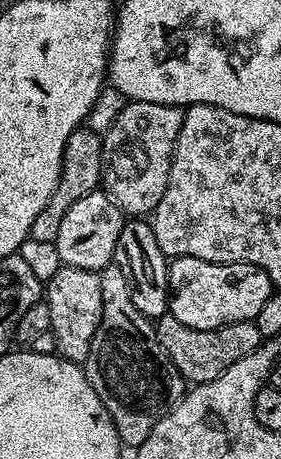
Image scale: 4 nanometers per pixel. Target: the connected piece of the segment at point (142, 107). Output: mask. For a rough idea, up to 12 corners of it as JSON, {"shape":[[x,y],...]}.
{"shape":[[126,102],[111,130],[138,130],[140,158],[114,150],[109,197],[131,217],[153,213],[168,186],[184,112]]}

